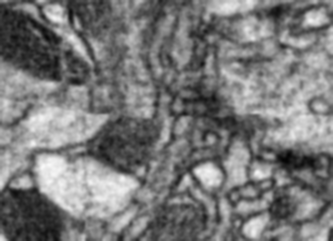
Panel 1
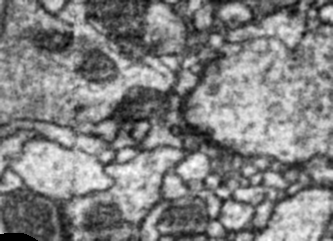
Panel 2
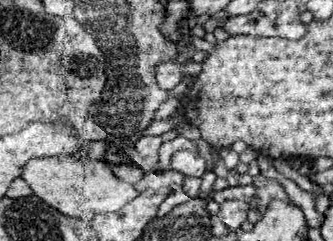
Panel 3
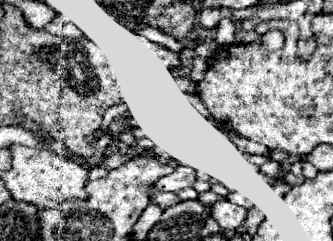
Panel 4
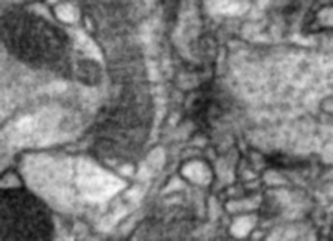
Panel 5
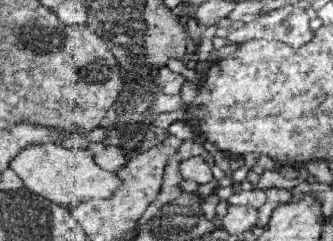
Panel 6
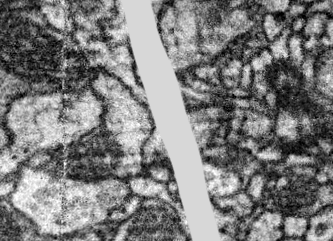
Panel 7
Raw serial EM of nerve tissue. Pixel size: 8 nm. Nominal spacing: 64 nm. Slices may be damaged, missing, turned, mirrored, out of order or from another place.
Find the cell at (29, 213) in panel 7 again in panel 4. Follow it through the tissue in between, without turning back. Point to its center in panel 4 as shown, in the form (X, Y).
(38, 175)

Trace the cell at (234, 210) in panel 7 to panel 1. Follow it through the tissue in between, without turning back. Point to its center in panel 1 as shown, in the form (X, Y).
(244, 208)

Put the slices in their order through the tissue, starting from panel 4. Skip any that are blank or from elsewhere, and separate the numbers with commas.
4, 2, 6, 3, 5, 1, 7

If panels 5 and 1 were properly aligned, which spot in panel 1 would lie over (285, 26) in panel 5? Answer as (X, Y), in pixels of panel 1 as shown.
(274, 26)

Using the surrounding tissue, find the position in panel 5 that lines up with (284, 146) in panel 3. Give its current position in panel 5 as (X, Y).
(293, 154)

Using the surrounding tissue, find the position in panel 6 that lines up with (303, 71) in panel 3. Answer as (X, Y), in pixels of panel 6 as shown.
(312, 79)

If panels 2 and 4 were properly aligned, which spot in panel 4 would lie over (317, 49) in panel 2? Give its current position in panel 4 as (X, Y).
(332, 36)

